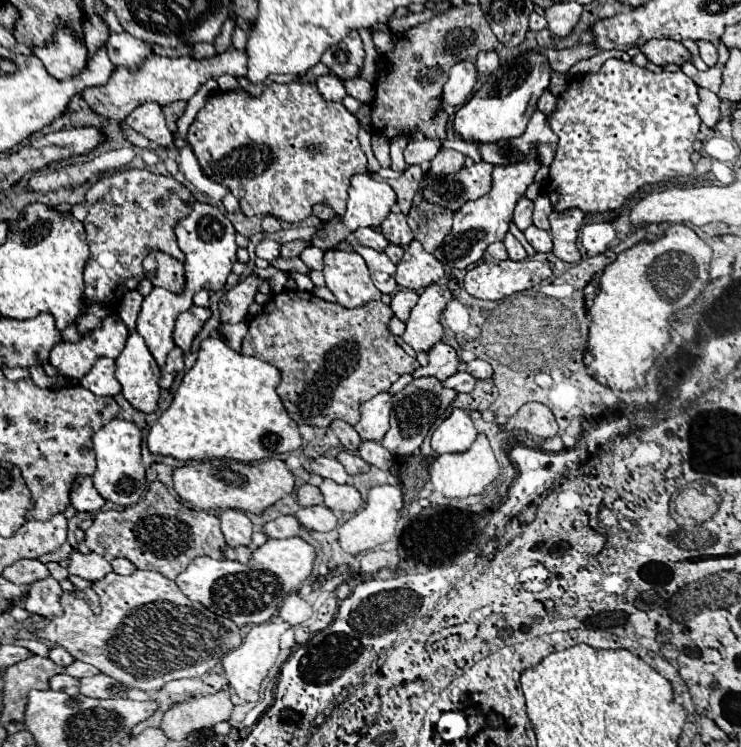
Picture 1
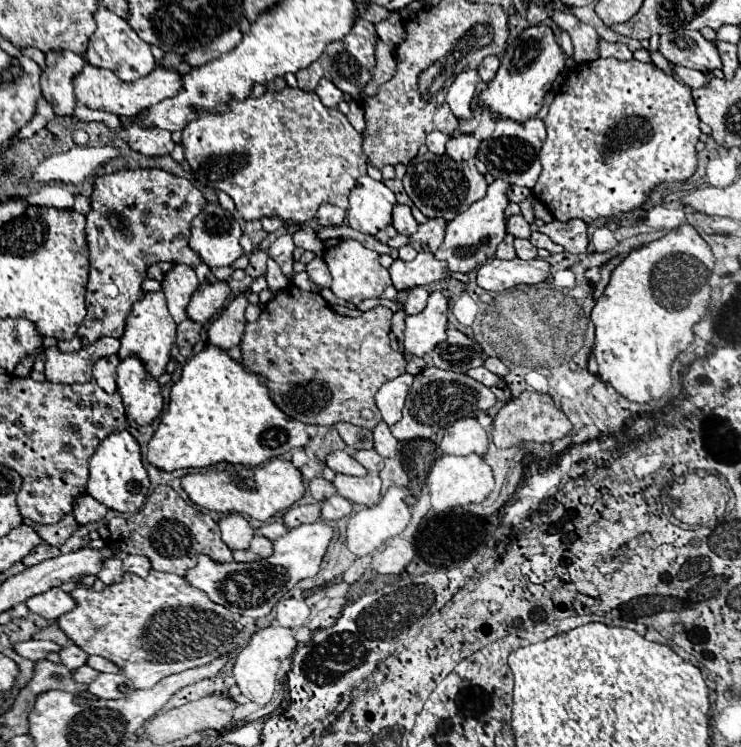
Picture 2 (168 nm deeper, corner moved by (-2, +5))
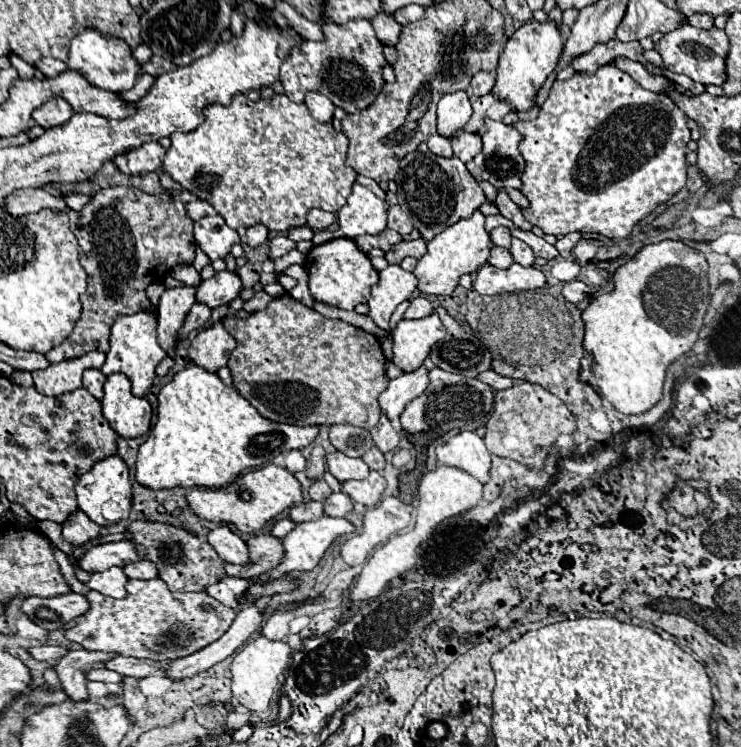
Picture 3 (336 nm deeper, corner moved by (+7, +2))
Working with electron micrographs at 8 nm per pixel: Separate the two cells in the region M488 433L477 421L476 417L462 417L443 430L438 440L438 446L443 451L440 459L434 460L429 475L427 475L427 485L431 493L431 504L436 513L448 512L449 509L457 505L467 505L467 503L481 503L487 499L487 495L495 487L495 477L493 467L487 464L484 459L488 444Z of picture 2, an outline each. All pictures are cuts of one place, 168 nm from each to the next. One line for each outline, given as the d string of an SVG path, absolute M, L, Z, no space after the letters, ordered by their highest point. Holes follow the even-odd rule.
M462 417L443 430L438 446L443 454L466 456L470 454L486 455L488 433L476 417Z
M443 454L440 459L434 460L434 465L431 466L429 475L427 475L427 485L429 485L429 493L431 493L433 510L436 513L443 513L457 505L485 501L487 495L495 487L495 477L493 467L487 464L484 456L479 454L466 456Z

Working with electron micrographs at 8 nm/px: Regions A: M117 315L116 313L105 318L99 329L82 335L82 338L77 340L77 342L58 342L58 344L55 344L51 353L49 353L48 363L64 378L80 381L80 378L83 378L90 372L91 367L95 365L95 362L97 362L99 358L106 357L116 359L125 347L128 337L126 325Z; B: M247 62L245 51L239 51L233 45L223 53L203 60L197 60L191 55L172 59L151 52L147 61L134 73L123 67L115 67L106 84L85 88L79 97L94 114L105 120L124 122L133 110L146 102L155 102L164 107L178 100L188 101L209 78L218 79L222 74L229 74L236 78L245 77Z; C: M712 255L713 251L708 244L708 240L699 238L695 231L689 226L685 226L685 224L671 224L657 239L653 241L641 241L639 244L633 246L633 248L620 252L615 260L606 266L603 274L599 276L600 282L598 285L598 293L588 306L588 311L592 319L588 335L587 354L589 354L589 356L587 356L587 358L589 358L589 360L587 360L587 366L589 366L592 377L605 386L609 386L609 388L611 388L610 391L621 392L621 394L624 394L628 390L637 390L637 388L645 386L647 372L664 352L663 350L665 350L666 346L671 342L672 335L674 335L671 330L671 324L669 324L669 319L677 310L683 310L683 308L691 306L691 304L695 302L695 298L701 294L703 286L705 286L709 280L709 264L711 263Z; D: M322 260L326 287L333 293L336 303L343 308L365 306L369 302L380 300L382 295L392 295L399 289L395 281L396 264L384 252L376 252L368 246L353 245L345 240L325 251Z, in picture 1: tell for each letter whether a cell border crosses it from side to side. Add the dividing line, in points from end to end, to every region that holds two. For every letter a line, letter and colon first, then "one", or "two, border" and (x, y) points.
A: one
B: one
C: one
D: two, border (331, 249), (358, 253), (369, 270), (371, 281), (382, 294)

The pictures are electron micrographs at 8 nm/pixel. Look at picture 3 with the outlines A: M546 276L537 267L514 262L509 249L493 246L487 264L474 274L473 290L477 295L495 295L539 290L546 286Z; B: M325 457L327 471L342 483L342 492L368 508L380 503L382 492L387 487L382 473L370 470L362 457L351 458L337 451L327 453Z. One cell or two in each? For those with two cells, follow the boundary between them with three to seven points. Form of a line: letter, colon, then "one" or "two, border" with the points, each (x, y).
A: two, border (488, 263), (500, 268), (508, 267), (514, 263)
B: two, border (371, 470), (364, 479), (348, 479), (342, 483)

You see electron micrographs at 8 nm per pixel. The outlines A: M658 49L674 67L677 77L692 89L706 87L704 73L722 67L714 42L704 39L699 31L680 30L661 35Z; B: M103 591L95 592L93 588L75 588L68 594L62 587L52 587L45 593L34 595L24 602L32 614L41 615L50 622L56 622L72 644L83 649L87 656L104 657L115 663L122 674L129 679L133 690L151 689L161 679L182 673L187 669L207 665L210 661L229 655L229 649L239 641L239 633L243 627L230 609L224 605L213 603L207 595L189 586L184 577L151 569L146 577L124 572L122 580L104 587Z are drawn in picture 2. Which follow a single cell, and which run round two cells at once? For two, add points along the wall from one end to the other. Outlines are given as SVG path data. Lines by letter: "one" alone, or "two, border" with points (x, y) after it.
A: two, border (673, 66), (675, 64), (689, 66), (703, 74)
B: two, border (68, 593), (75, 602), (75, 605), (56, 621)

